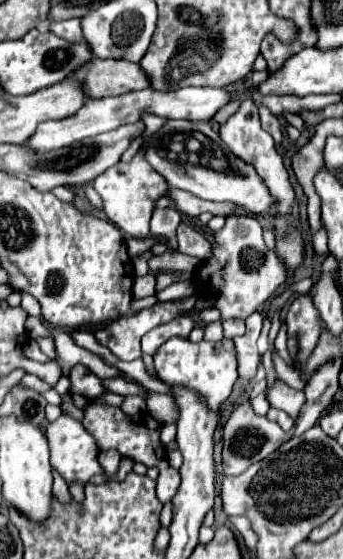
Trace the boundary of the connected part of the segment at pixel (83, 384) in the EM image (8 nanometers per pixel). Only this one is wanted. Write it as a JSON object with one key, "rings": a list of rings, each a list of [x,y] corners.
{"rings":[[[75,365],[69,373],[71,377],[71,385],[73,385],[73,393],[83,395],[85,399],[95,399],[101,393],[105,393],[99,377],[95,377],[85,365]]]}

